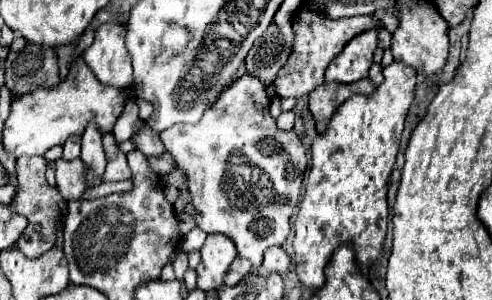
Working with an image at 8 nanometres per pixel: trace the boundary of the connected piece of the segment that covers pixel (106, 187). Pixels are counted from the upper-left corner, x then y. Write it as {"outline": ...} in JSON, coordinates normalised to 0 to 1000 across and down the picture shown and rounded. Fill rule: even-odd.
{"outline":[[[254,600],[244,607],[209,607],[195,623],[179,630],[175,647],[171,647],[169,667],[189,667],[230,643],[258,640],[268,627],[268,600]]]}

